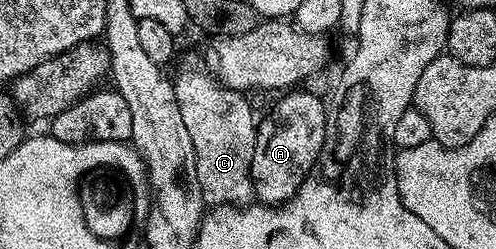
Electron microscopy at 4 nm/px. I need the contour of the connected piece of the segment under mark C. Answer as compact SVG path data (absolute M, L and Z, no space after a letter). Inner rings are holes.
M190 57L185 61L177 75L174 75L173 82L174 90L176 91L176 101L180 103L180 115L184 115L184 127L188 127L188 136L192 138L192 147L196 147L196 176L200 179L200 191L202 192L202 197L206 200L207 206L245 206L247 202L254 197L254 184L250 178L250 172L252 171L252 151L256 151L256 135L258 134L254 109L248 102L246 102L245 97L247 96L241 90L228 88L224 85L220 80L218 80L217 76L214 76L208 69L206 71L202 67L201 61L196 57Z

